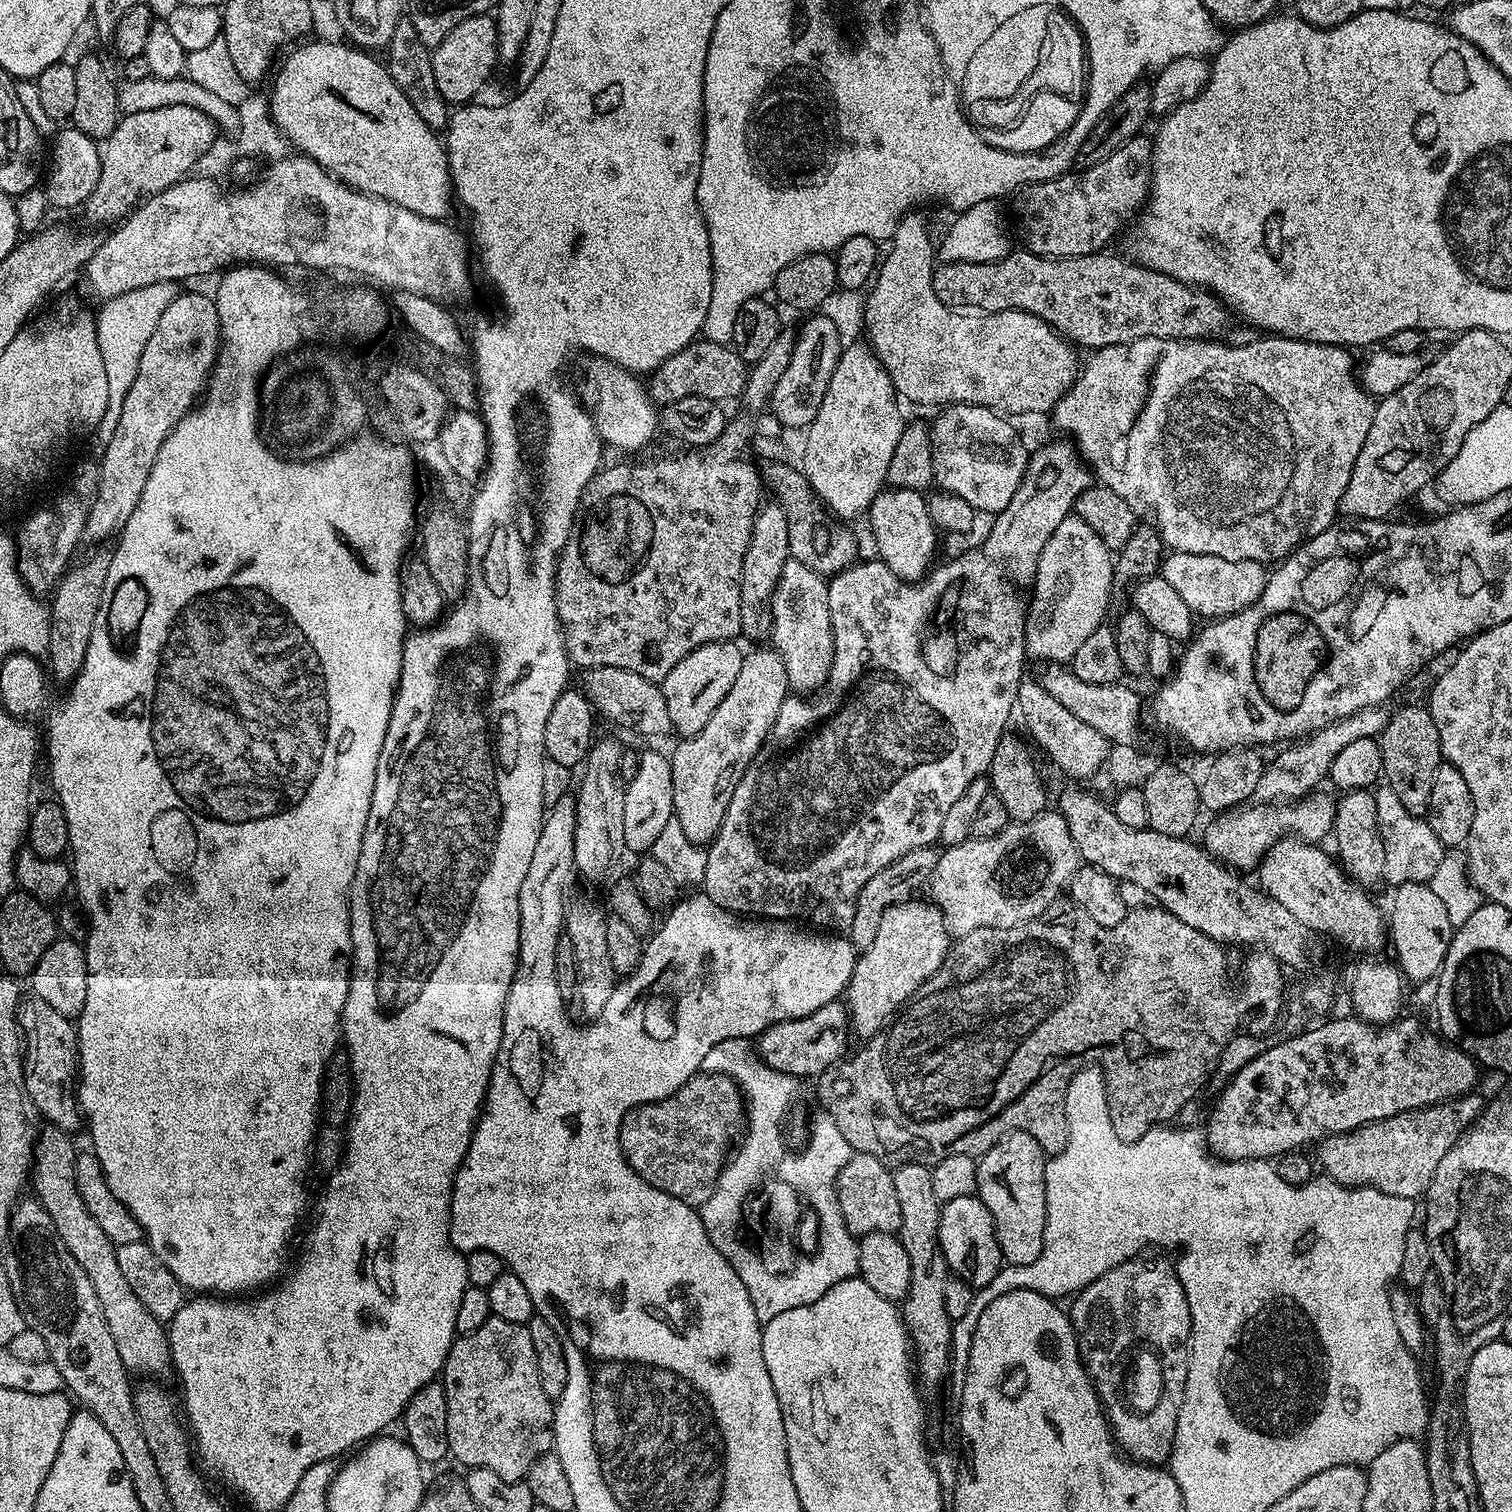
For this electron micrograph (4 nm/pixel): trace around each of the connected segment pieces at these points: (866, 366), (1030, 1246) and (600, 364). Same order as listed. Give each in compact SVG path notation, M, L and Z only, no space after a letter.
M861 342L861 344L852 344L843 349L840 354L840 360L834 366L834 374L830 374L830 382L828 383L828 389L826 394L822 398L822 406L818 406L818 414L811 420L806 429L806 435L808 437L804 440L804 464L802 463L802 471L805 478L808 479L808 484L812 487L812 493L816 496L817 501L825 509L827 507L836 516L841 516L841 521L852 522L848 520L856 520L867 513L868 507L874 502L874 498L885 487L888 479L888 471L890 470L890 457L893 456L894 450L898 446L898 438L902 434L906 420L905 417L900 417L900 404L901 401L896 395L896 387L890 382L890 378L886 374L886 370L882 366L882 362L876 357L875 352L867 343Z
M1012 1132L987 1150L976 1165L976 1191L990 1210L1004 1264L1026 1266L1042 1254L1046 1230L1046 1155L1028 1133Z
M592 358L589 361L584 368L584 385L578 388L578 396L590 413L601 441L630 452L646 447L658 433L658 408L645 385L641 381L639 384L633 373L627 368L619 368L613 360Z

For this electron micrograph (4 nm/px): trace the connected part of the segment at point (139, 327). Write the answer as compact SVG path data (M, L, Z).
M158 282L135 288L121 296L113 296L99 305L100 312L95 313L98 350L102 350L102 362L106 362L106 383L110 390L106 414L102 414L101 429L110 430L118 426L122 402L126 402L126 394L130 394L134 378L138 378L138 362L142 362L142 350L146 350L146 342L150 342L150 334L154 334L158 318L162 318L162 310L174 302L176 295L178 288L175 283Z

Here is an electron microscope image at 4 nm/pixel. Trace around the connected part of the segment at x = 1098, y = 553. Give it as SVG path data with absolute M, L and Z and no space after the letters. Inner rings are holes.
M1075 514L1067 516L1050 534L1050 542L1040 551L1038 566L1036 567L1036 578L1031 581L1032 604L1027 605L1024 617L1024 651L1029 657L1043 662L1070 662L1074 658L1078 646L1089 634L1094 634L1104 623L1104 615L1108 612L1108 603L1112 600L1112 584L1114 585L1114 556Z

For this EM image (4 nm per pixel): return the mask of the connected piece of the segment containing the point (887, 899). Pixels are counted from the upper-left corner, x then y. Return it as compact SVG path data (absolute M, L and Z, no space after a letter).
M932 846L910 850L910 854L902 854L898 862L890 862L890 866L878 870L878 874L874 874L874 878L870 878L866 886L862 886L858 894L858 902L854 906L854 922L846 929L848 939L857 950L874 946L874 938L878 935L878 925L882 922L882 914L886 914L886 910L892 904L901 903L905 898L915 897L919 893L916 891L919 888L921 891L934 874L934 866L938 866L939 857L940 852Z

